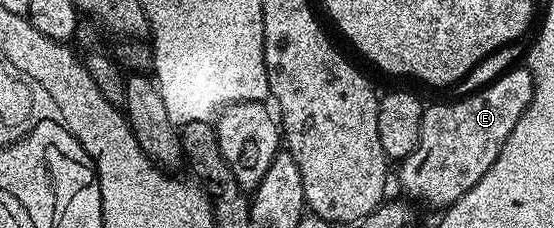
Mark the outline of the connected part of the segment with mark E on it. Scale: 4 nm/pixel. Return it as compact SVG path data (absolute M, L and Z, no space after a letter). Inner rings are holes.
M521 69L508 71L491 86L459 102L438 102L423 109L420 140L410 155L401 159L398 170L398 182L406 189L407 199L422 201L426 206L451 206L492 168L500 148L504 148L512 128L516 128L516 120L520 120L534 95L529 69Z

